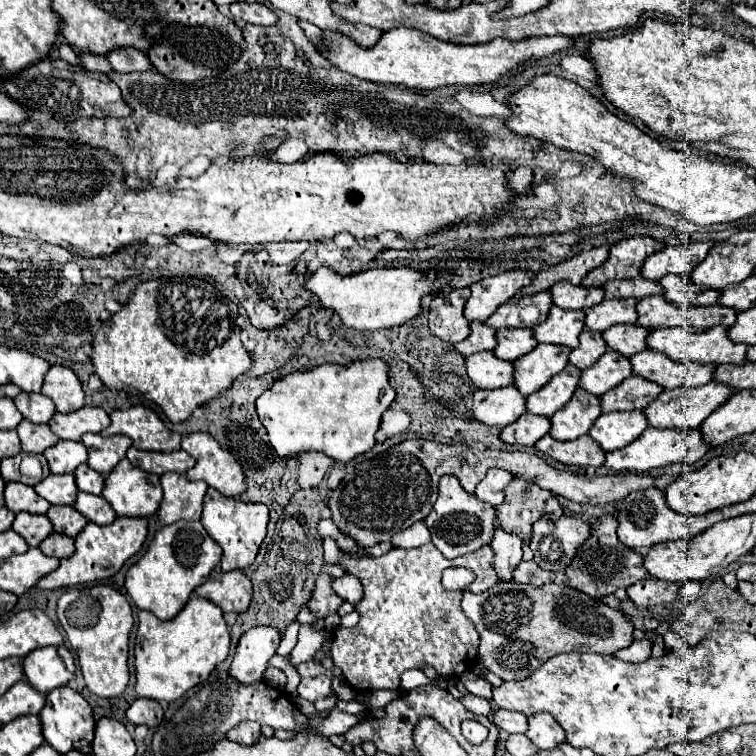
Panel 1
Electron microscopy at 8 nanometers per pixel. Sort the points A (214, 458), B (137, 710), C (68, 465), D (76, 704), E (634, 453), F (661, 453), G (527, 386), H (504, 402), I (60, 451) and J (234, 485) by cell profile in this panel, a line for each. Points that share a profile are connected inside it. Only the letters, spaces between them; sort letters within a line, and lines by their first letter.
A J
B
C I
D
E F
G
H

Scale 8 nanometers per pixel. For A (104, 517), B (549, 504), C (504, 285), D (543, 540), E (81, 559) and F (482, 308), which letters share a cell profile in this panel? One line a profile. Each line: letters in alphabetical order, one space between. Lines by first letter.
A
B
C F
D
E

